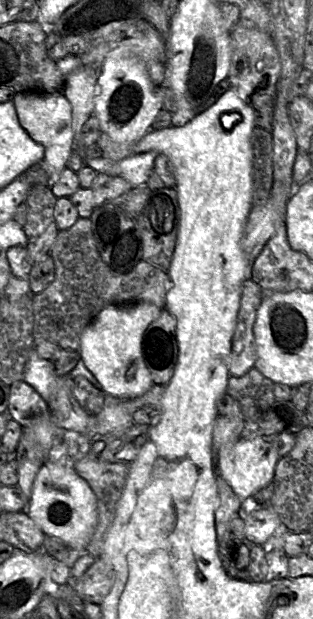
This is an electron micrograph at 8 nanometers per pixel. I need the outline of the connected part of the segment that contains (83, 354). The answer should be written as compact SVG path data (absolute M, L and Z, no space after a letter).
M149 302L109 305L82 332L78 353L106 395L124 400L134 399L154 385L144 361L142 339L148 326L160 313L161 308Z

